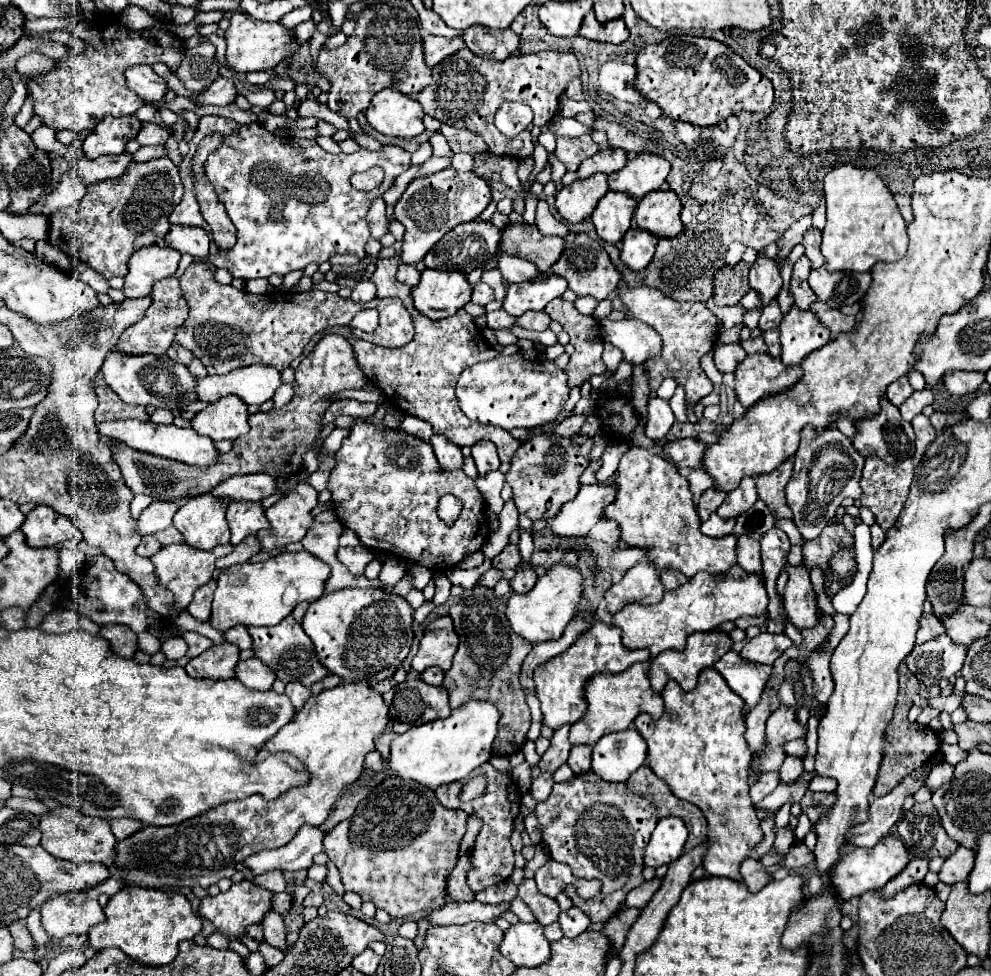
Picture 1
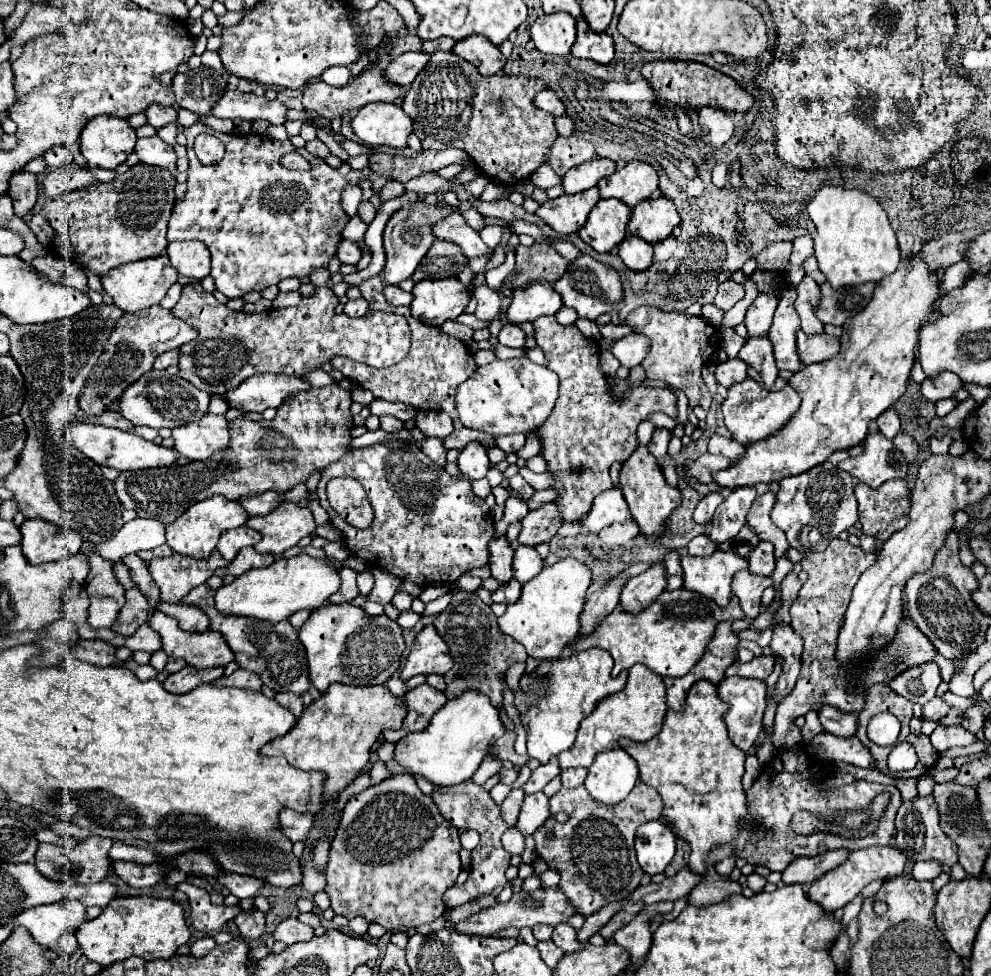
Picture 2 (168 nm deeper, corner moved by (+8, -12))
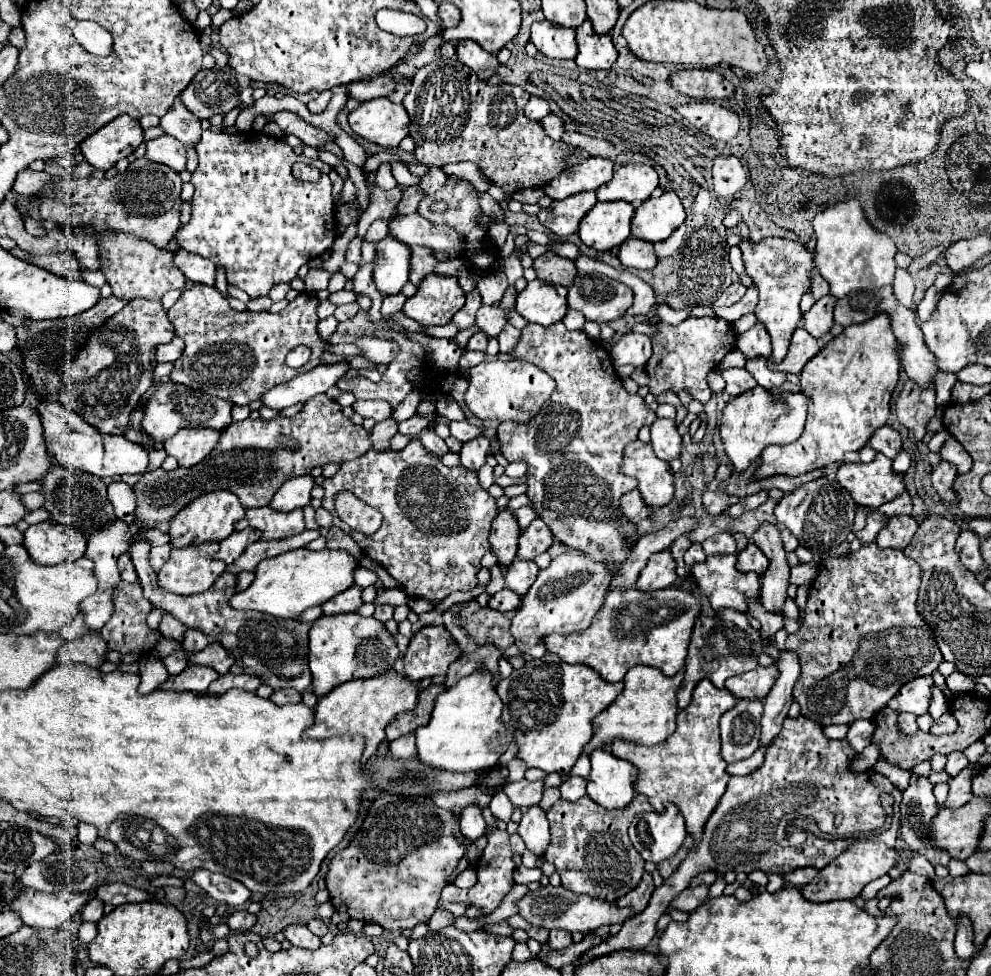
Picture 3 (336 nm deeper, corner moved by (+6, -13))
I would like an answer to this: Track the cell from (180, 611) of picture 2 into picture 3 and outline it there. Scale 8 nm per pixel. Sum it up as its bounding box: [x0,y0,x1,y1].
[182,629,208,653]

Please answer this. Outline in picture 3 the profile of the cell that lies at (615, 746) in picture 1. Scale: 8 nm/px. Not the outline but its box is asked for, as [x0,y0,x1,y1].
[588,749,636,811]

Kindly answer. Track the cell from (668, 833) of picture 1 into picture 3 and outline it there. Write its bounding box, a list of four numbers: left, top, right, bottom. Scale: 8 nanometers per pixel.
[628,803,688,863]

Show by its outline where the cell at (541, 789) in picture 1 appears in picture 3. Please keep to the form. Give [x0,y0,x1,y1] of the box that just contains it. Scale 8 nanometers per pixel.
[518,805,550,857]

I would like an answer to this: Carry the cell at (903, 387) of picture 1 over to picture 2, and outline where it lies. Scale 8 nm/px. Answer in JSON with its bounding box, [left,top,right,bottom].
[878,406,900,440]

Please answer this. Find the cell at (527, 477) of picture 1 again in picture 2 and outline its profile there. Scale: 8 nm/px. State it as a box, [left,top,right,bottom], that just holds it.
[518,502,562,546]

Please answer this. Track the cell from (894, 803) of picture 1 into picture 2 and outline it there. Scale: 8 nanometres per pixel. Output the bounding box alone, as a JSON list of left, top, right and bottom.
[782,848,850,884]

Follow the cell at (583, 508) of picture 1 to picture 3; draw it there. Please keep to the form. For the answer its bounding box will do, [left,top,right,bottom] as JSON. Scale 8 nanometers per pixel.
[622,489,652,525]

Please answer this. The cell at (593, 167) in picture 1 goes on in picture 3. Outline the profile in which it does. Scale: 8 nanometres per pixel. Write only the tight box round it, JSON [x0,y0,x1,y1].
[544,157,612,199]

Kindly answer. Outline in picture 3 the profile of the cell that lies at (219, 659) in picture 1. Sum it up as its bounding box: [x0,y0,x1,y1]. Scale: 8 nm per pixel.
[168,665,218,693]

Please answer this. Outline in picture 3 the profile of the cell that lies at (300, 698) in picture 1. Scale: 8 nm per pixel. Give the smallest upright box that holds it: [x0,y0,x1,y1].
[270,689,302,705]

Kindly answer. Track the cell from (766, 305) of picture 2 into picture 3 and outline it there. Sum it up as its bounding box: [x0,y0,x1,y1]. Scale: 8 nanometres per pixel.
[736,323,772,359]

